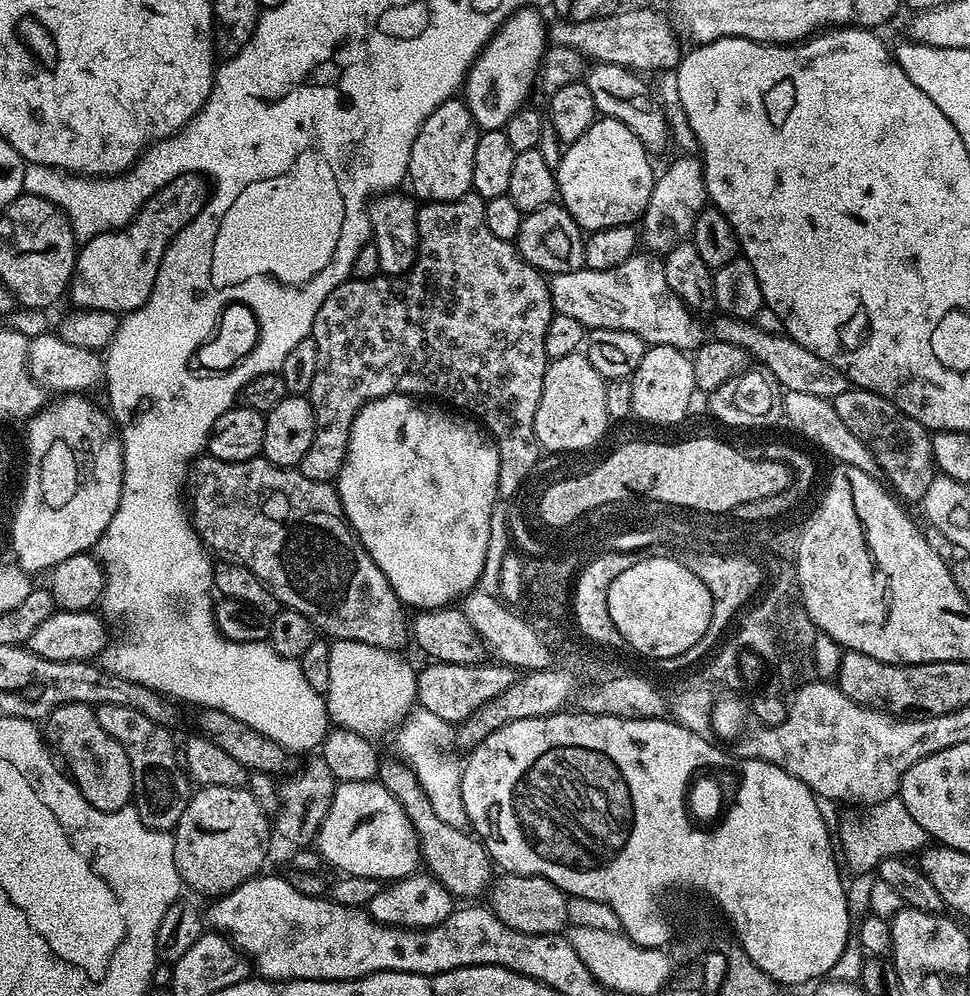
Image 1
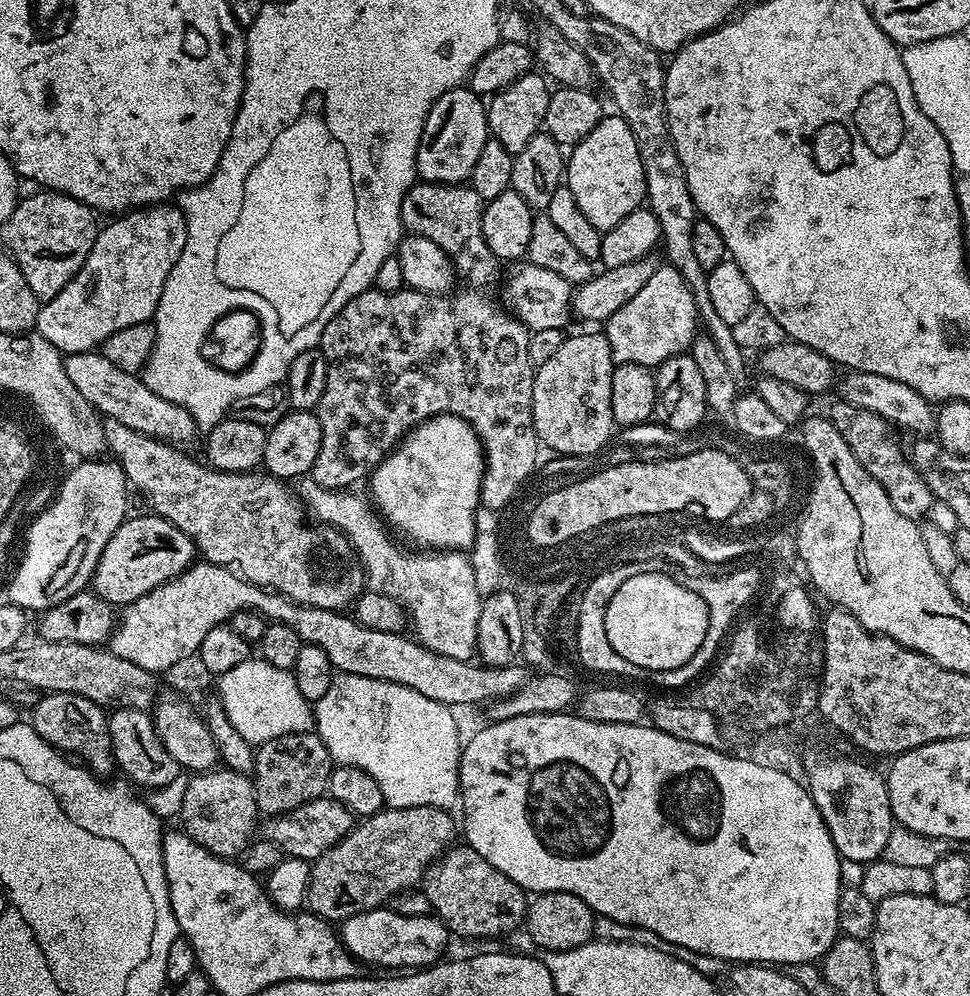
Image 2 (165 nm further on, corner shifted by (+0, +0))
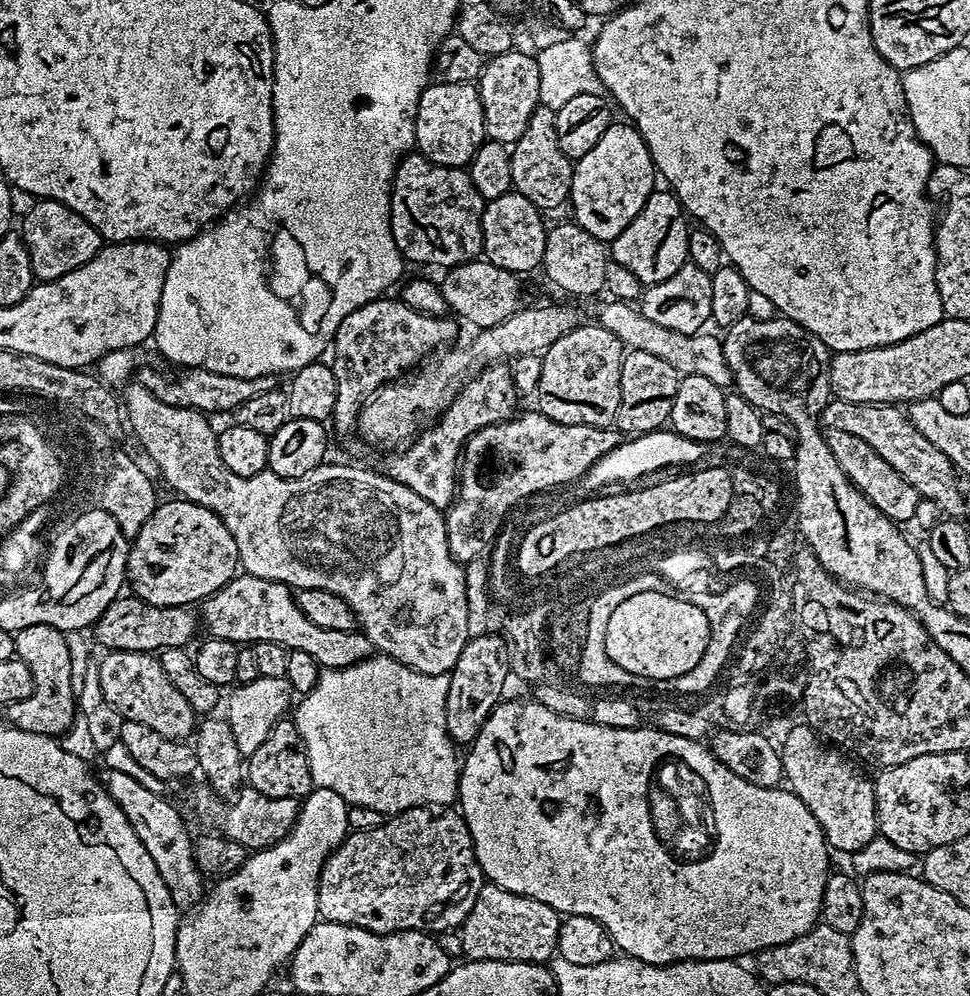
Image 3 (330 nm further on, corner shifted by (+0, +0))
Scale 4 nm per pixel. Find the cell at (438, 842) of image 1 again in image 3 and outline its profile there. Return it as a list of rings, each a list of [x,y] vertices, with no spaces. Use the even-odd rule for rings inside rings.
[[[485,882],[470,914],[466,914],[458,929],[464,956],[468,960],[544,964],[557,955],[561,919],[561,913],[546,906],[546,902],[538,902],[534,898],[502,890],[502,886],[497,884]]]

